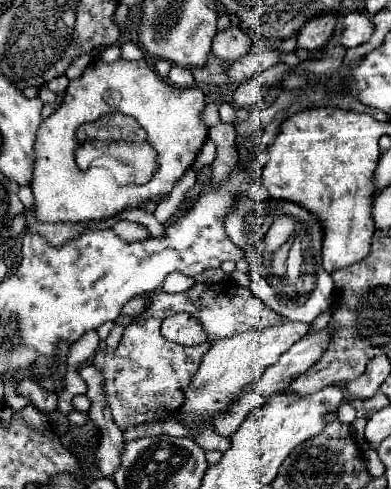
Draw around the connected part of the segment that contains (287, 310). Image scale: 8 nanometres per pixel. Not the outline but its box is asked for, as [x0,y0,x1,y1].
[224,196,334,322]

